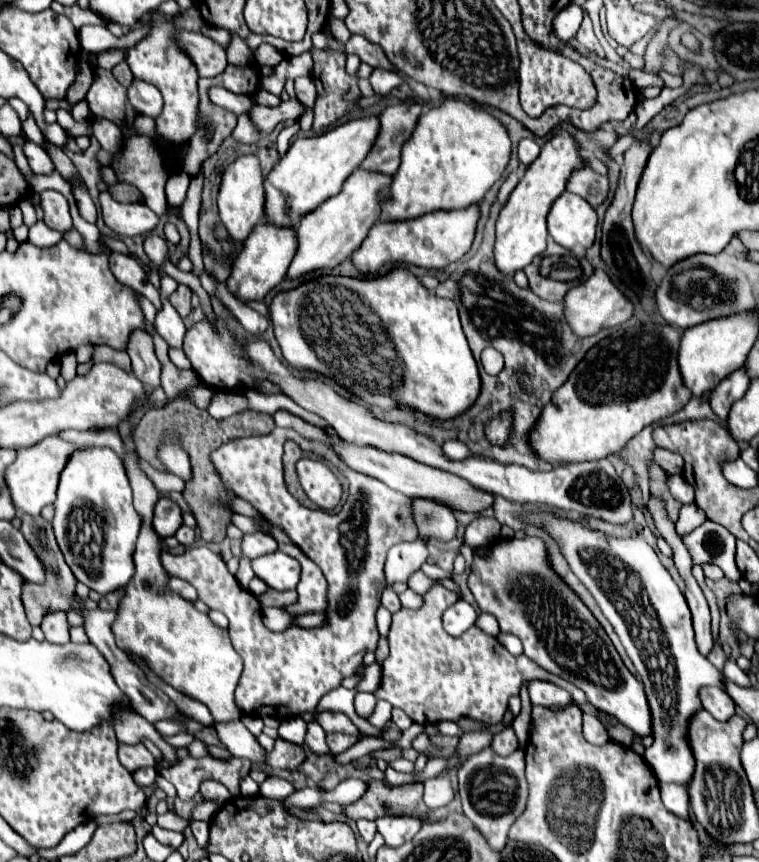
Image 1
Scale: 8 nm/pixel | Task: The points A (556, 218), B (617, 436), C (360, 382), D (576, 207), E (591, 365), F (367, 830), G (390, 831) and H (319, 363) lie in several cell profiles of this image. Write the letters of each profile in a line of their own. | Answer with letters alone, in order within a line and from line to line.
A D
B E
C H
F
G

